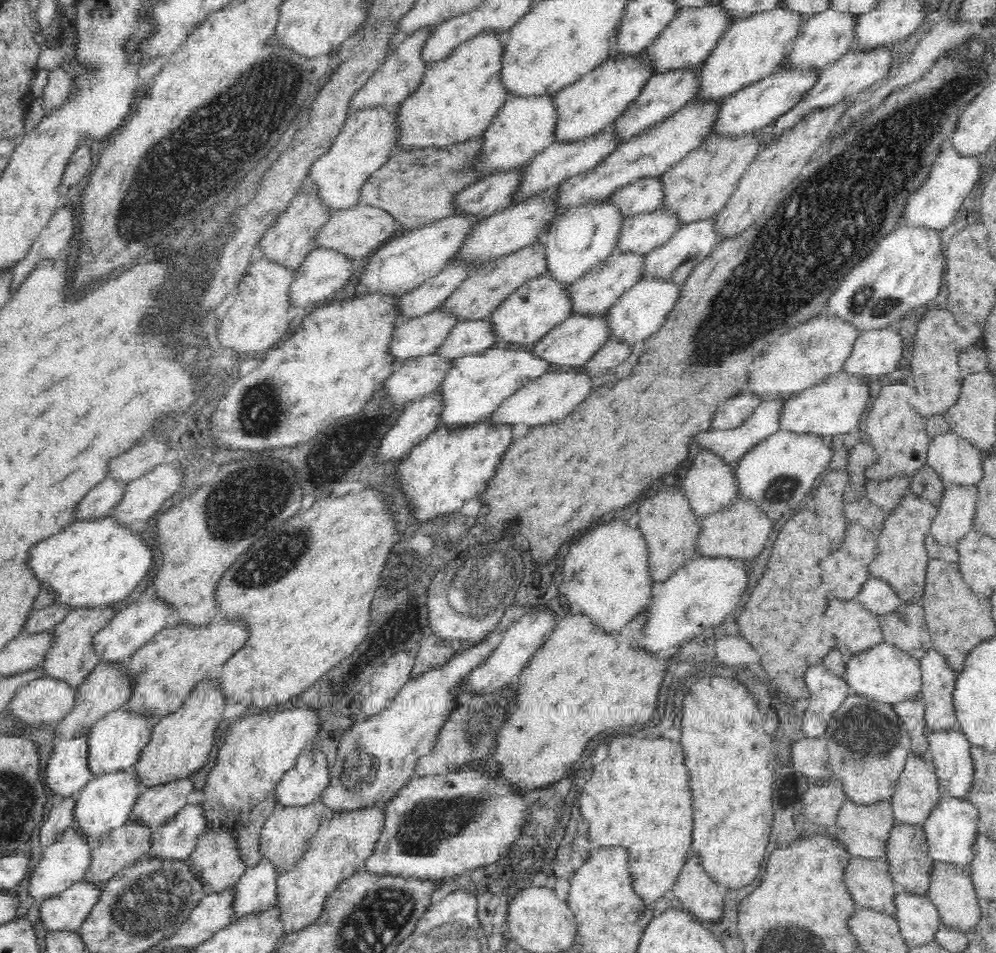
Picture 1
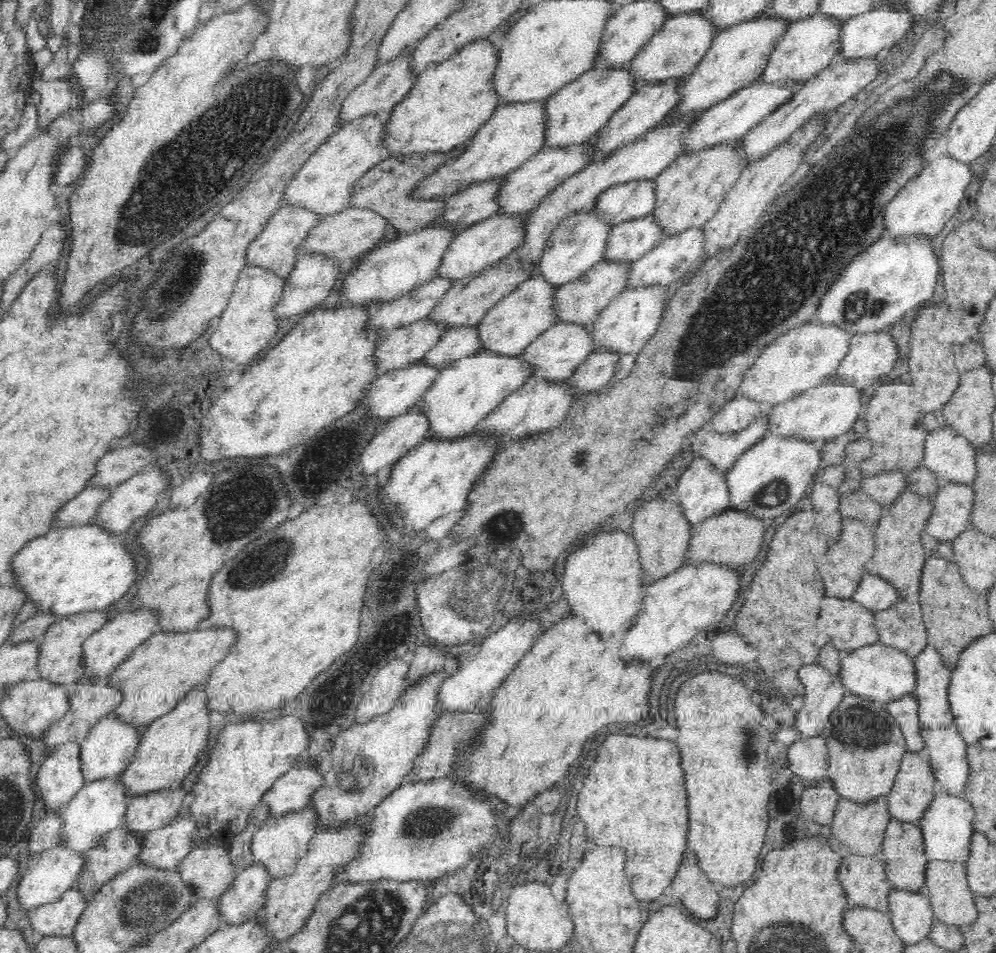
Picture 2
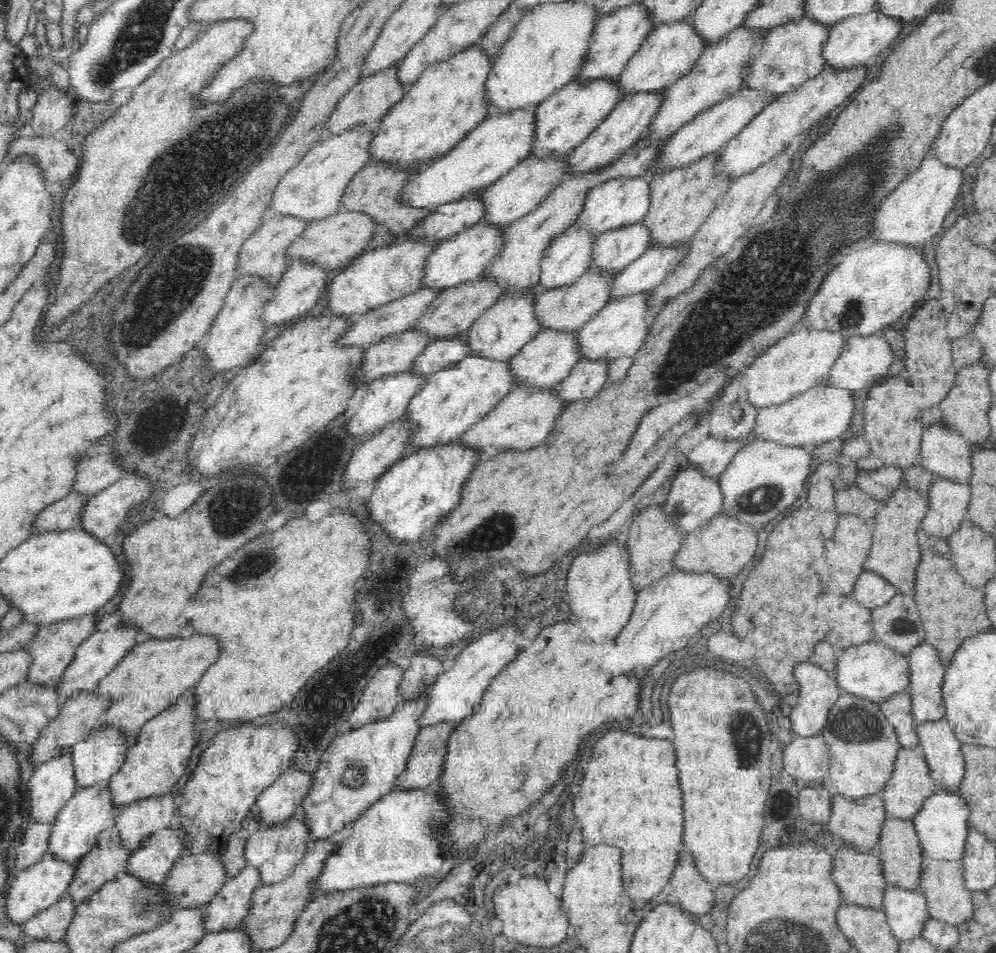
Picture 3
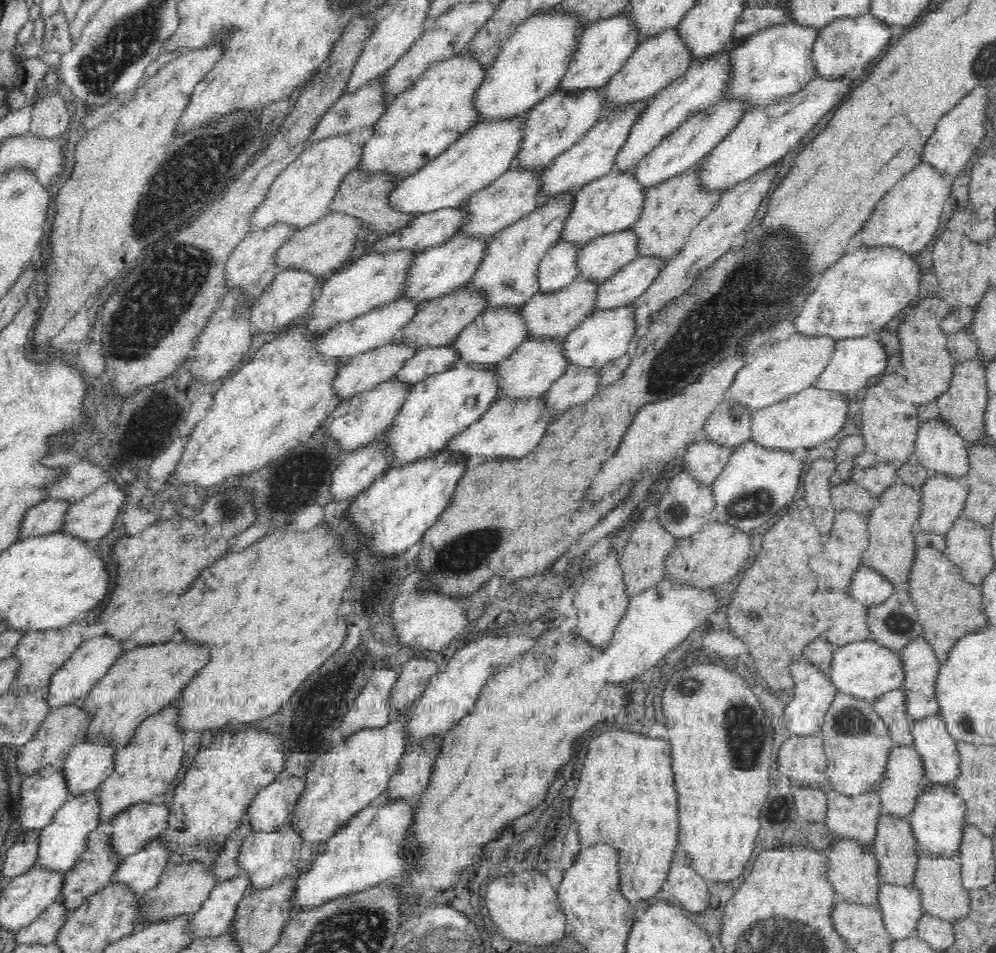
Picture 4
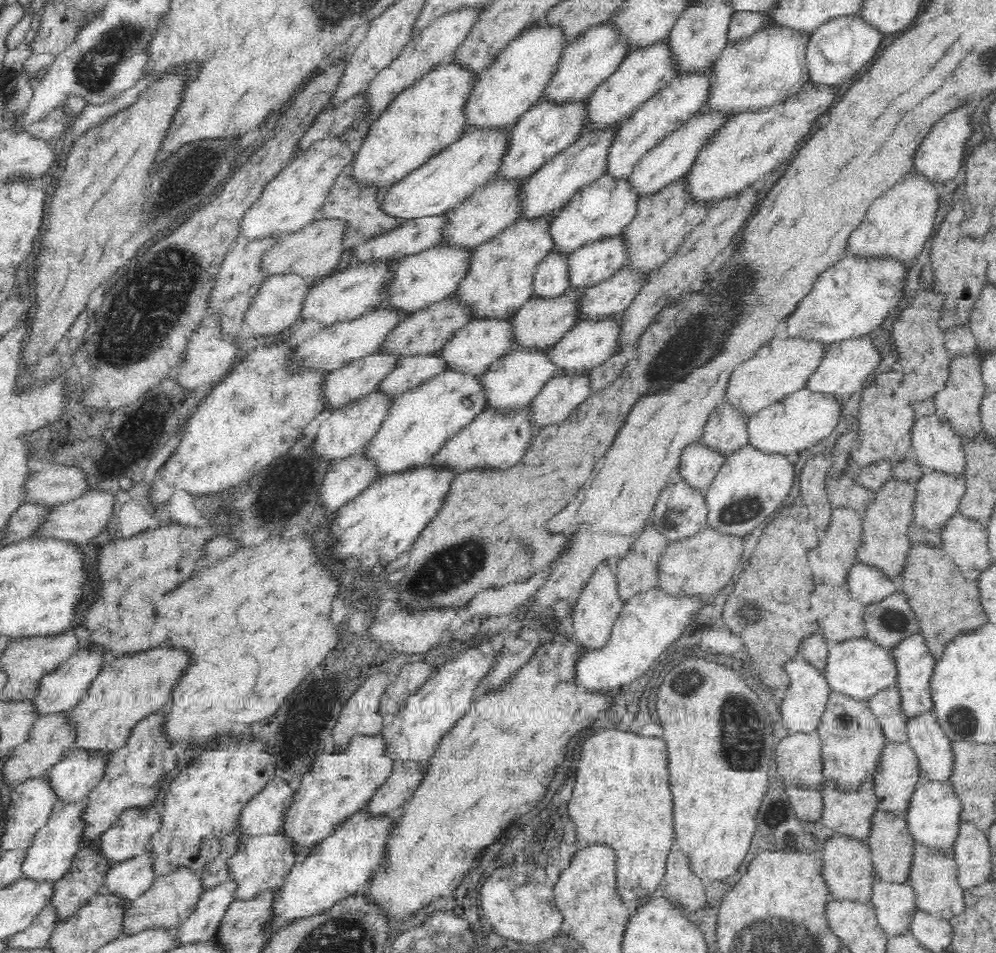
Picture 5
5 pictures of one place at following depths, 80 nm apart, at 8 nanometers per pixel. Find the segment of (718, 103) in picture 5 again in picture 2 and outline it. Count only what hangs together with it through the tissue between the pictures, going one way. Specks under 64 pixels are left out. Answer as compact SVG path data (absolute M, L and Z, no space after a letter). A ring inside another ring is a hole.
M818 12L805 19L789 23L781 37L773 42L765 65L757 76L757 82L765 84L786 84L786 82L804 82L814 78L835 61L839 41L840 20L826 18Z

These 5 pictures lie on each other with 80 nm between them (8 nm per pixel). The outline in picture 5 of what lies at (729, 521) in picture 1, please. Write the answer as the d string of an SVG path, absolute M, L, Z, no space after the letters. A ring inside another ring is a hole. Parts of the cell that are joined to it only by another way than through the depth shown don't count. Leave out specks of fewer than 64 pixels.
M709 527L691 537L669 542L657 562L656 587L668 596L696 595L708 600L732 580L742 556L742 544L740 537L720 534Z

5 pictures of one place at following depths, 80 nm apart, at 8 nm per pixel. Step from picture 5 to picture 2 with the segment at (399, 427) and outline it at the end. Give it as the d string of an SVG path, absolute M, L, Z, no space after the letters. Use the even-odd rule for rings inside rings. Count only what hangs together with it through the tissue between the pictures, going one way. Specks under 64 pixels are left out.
M489 350L461 358L440 369L422 398L416 402L421 416L425 416L428 421L424 439L454 440L467 436L506 396L521 387L530 377L530 371L531 368L523 364L519 356L497 356Z

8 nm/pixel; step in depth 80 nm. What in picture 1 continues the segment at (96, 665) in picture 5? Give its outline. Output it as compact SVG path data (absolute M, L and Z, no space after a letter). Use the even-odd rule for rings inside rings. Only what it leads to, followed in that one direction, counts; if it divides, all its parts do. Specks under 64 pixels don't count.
M155 598L127 603L106 625L92 635L92 653L96 655L100 665L121 665L140 650L140 647L169 626L171 615L171 608Z

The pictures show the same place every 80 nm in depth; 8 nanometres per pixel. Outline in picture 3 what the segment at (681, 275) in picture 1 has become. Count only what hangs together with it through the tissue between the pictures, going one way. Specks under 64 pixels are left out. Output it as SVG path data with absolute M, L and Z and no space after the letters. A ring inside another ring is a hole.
M687 243L676 249L648 248L634 262L612 276L608 289L608 303L634 294L648 293L682 257L685 257L687 248Z

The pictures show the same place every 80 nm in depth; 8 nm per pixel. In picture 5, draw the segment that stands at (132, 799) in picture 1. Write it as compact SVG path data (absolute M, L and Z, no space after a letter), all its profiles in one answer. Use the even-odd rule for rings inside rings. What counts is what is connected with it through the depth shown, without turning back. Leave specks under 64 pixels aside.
M87 797L71 805L62 805L60 802L56 802L46 824L36 831L32 844L23 854L20 867L20 880L55 882L59 878L62 878L62 875L71 865L72 857L82 848L79 842L81 831L79 814L86 801Z

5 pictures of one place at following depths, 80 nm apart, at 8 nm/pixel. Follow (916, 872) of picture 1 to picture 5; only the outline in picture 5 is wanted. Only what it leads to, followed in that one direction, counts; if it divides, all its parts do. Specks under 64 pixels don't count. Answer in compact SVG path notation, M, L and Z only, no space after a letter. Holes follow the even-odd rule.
M877 809L871 816L871 830L865 841L870 849L874 877L891 883L906 883L916 843L909 834L903 815Z

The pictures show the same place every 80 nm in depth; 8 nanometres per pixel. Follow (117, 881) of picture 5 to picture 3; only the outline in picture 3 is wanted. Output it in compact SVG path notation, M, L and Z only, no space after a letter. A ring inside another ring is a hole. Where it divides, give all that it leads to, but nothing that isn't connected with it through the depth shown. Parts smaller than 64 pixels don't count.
M170 828L151 834L143 845L127 856L124 873L143 886L159 884L181 854L181 833Z

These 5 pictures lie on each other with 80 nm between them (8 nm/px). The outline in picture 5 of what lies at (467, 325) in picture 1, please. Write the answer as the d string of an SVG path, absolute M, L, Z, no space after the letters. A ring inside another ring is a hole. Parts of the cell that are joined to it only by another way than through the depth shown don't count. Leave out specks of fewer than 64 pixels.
M438 352L426 356L402 358L396 362L394 370L377 384L375 391L395 399L444 370L445 366Z

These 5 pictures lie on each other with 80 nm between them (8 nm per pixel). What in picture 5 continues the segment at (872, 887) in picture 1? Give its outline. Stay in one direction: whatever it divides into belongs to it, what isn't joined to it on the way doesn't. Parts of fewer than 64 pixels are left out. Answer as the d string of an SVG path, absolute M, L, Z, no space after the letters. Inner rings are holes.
M835 833L822 846L822 878L831 898L867 901L870 896L871 880L874 878L869 845L866 841L852 840L851 836Z

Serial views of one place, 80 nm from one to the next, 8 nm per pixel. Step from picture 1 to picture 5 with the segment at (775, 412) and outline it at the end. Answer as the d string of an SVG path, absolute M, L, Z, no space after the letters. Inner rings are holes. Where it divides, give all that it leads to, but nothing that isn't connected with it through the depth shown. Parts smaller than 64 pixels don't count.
M701 442L691 444L680 455L675 478L684 481L692 490L704 492L724 461L724 456L715 450L706 449Z

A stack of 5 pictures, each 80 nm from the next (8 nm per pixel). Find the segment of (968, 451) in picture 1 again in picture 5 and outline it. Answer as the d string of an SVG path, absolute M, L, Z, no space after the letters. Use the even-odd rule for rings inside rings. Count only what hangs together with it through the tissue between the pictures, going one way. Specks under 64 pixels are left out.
M937 414L916 418L910 438L910 456L917 460L920 469L946 471L948 474L964 472L964 439L946 419Z

